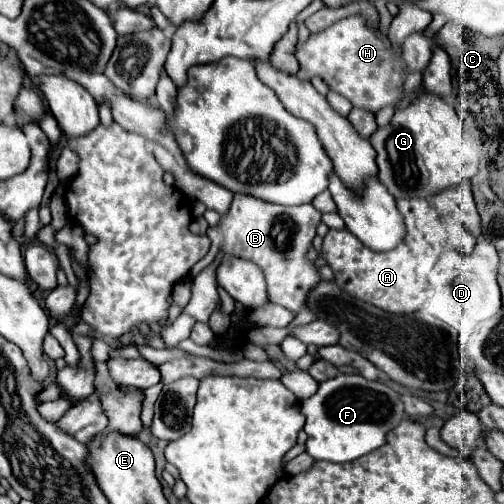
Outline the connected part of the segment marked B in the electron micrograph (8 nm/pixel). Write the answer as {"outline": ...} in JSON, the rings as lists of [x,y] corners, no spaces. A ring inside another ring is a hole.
{"outline":[[[236,193],[228,213],[222,215],[216,227],[208,229],[206,235],[210,237],[210,249],[192,267],[190,275],[192,278],[198,275],[212,263],[219,251],[244,257],[262,269],[268,287],[268,301],[288,307],[288,311],[292,313],[298,313],[300,309],[304,309],[304,295],[308,295],[308,287],[320,283],[322,279],[314,261],[306,257],[308,249],[312,247],[312,239],[316,237],[316,227],[320,225],[320,221],[322,213],[316,207],[312,207],[312,203],[284,207]]]}

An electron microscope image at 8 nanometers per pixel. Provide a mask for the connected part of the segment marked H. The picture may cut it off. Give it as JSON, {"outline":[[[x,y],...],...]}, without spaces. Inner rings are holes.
{"outline":[[[358,15],[340,19],[332,27],[310,35],[308,41],[296,49],[296,57],[300,61],[300,79],[310,81],[314,75],[322,77],[332,91],[342,93],[354,107],[376,113],[378,109],[400,101],[404,63],[400,57],[394,59],[390,39],[378,29],[368,27],[368,23]]]}

